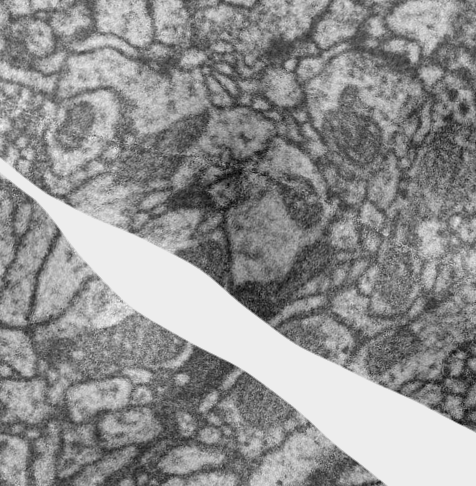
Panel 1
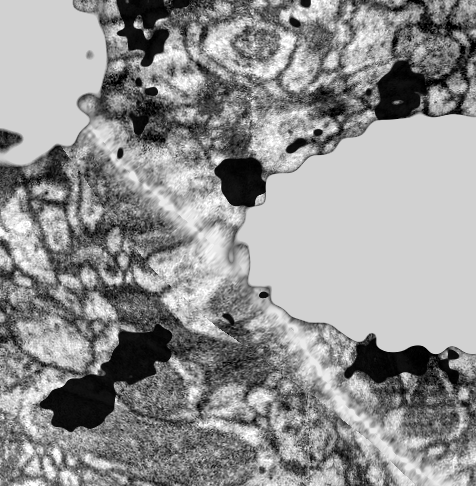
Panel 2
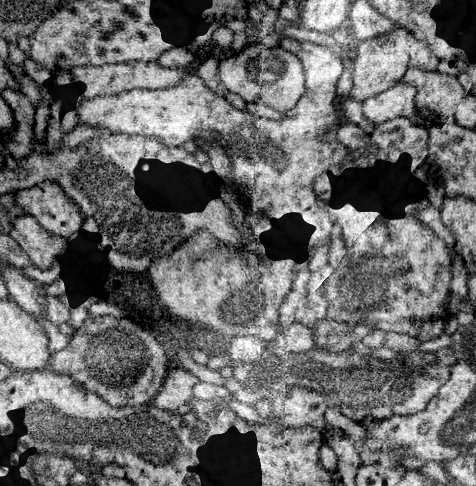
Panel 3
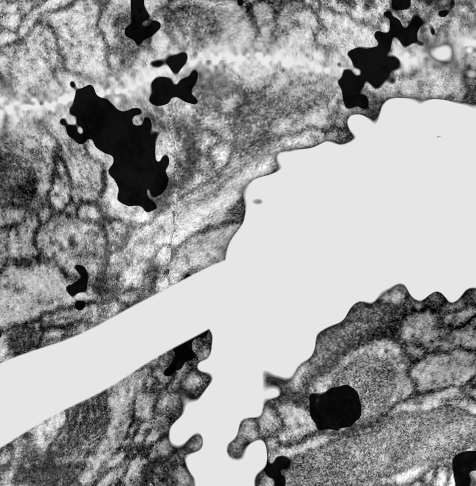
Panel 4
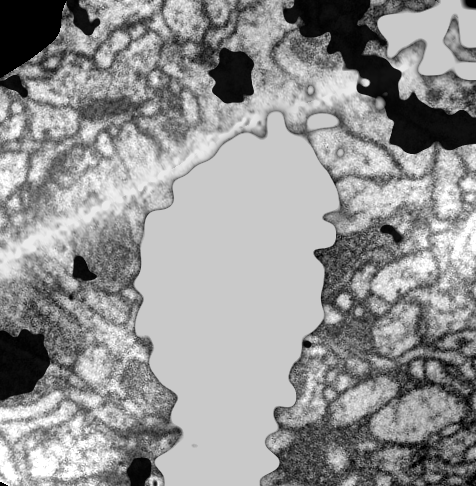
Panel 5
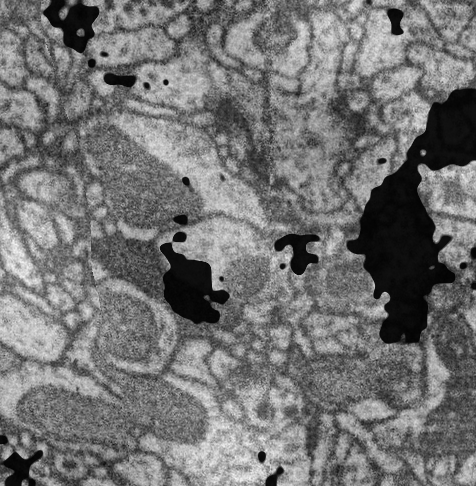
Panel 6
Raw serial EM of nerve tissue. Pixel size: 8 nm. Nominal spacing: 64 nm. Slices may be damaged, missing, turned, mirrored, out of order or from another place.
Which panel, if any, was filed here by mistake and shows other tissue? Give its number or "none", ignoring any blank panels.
none

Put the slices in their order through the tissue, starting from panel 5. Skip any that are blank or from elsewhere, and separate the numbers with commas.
5, 1, 3, 6, 2, 4

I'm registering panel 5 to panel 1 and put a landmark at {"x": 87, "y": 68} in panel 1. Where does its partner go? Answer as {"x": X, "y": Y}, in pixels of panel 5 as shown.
{"x": 275, "y": 11}

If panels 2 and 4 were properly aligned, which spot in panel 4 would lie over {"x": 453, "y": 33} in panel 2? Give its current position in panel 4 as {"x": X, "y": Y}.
{"x": 0, "y": 44}

